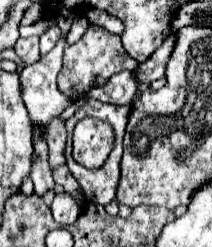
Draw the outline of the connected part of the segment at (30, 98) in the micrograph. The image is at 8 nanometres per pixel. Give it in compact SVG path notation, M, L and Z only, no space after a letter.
M58 16L58 26L64 30L64 36L60 40L60 44L56 44L56 48L52 50L52 54L40 58L36 64L30 64L26 66L22 72L20 72L20 86L22 86L22 100L28 108L28 114L30 114L30 120L34 126L40 126L40 124L46 124L46 120L52 120L54 116L62 114L74 100L66 94L62 94L56 86L56 76L62 68L62 52L64 52L64 46L66 46L66 34L70 30L70 24L72 24L72 18L70 16Z

